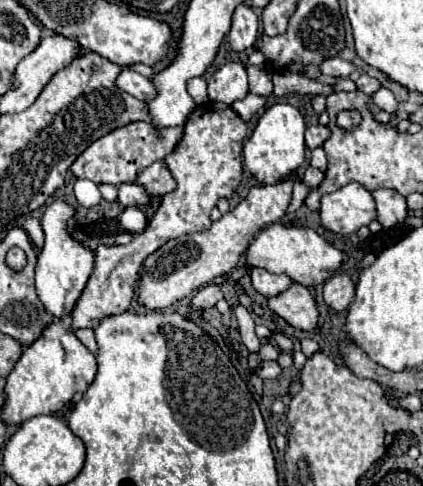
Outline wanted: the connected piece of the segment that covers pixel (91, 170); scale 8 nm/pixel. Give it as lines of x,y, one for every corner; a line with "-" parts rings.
131,122
121,128
111,130
109,134
101,136
99,140
95,140
73,162
71,170
77,178
91,180
95,184
107,182
107,184
117,186
121,182
133,182
133,180
137,180
139,172
143,172
149,164
153,164
155,160
163,160
167,154
171,154
171,150
175,148
175,144
179,144
181,138
183,138
183,126
155,130
149,122

